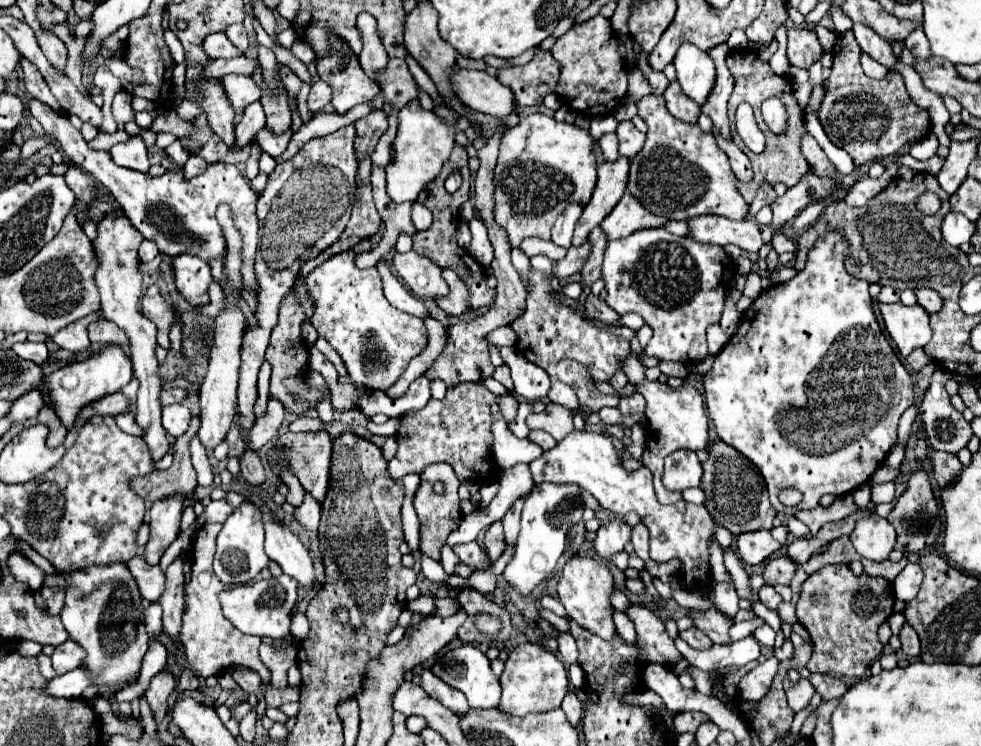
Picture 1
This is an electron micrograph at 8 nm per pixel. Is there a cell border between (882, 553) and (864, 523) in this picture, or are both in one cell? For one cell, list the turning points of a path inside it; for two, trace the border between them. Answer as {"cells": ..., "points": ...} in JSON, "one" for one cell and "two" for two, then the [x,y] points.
{"cells":"one","points":[[871,539]]}

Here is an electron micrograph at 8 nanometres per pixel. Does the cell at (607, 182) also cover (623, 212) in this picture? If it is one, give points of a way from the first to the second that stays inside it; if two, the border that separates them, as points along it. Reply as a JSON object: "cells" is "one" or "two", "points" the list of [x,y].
{"cells":"two","points":[[600,226],[606,215],[613,211],[613,208],[617,206],[627,191]]}

